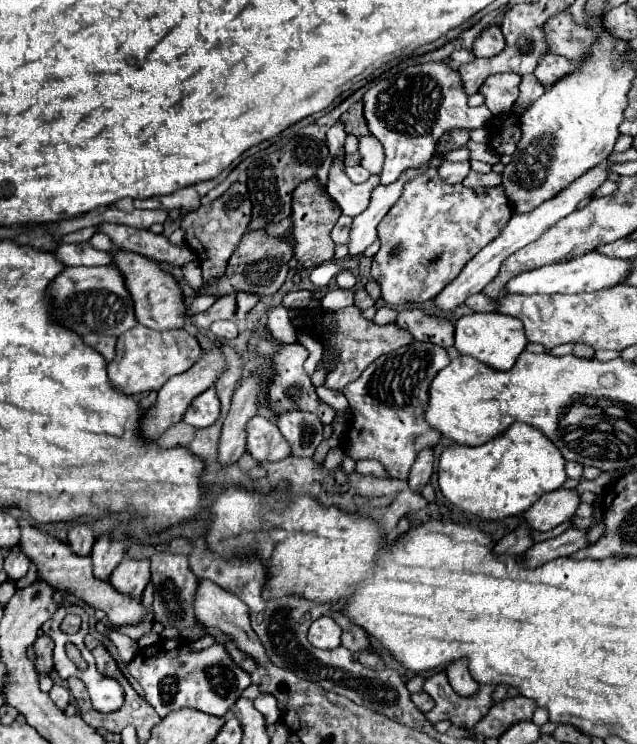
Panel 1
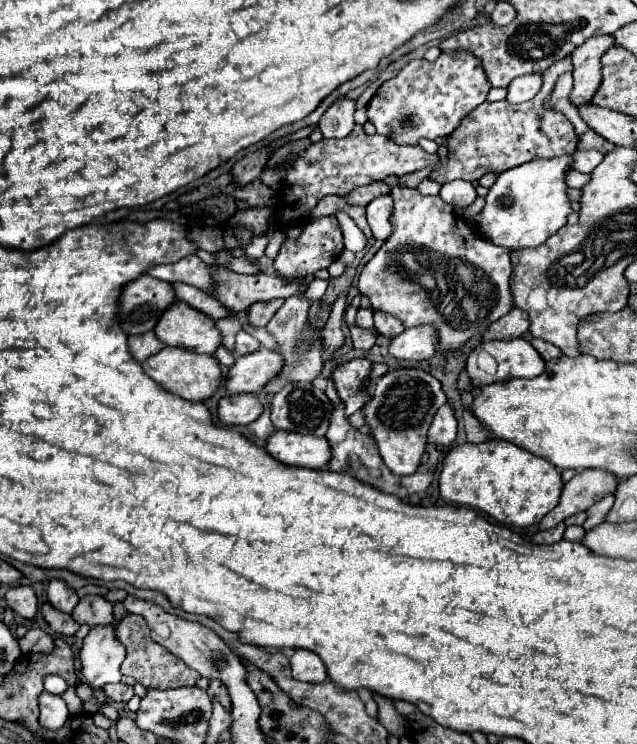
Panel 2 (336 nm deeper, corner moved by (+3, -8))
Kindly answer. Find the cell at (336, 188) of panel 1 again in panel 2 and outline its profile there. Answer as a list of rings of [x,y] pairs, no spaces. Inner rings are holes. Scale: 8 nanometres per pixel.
[[[339,97],[323,113],[323,117],[319,121],[319,131],[323,133],[325,139],[347,137],[355,125],[353,113],[355,113],[355,101],[349,97]]]

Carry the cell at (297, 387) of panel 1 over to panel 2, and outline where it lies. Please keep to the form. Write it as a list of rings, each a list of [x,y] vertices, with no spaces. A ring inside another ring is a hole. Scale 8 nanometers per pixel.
[[[353,359],[345,365],[339,365],[331,375],[349,415],[359,411],[371,399],[371,393],[365,391],[365,387],[369,385],[371,369],[373,363],[369,359]]]

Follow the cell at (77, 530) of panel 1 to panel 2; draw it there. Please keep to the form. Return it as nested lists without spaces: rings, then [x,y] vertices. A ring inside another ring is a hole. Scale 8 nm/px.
[[[51,581],[49,589],[47,589],[47,601],[63,613],[71,613],[79,601],[77,593],[73,589],[69,589],[67,585],[63,585],[63,581]]]

